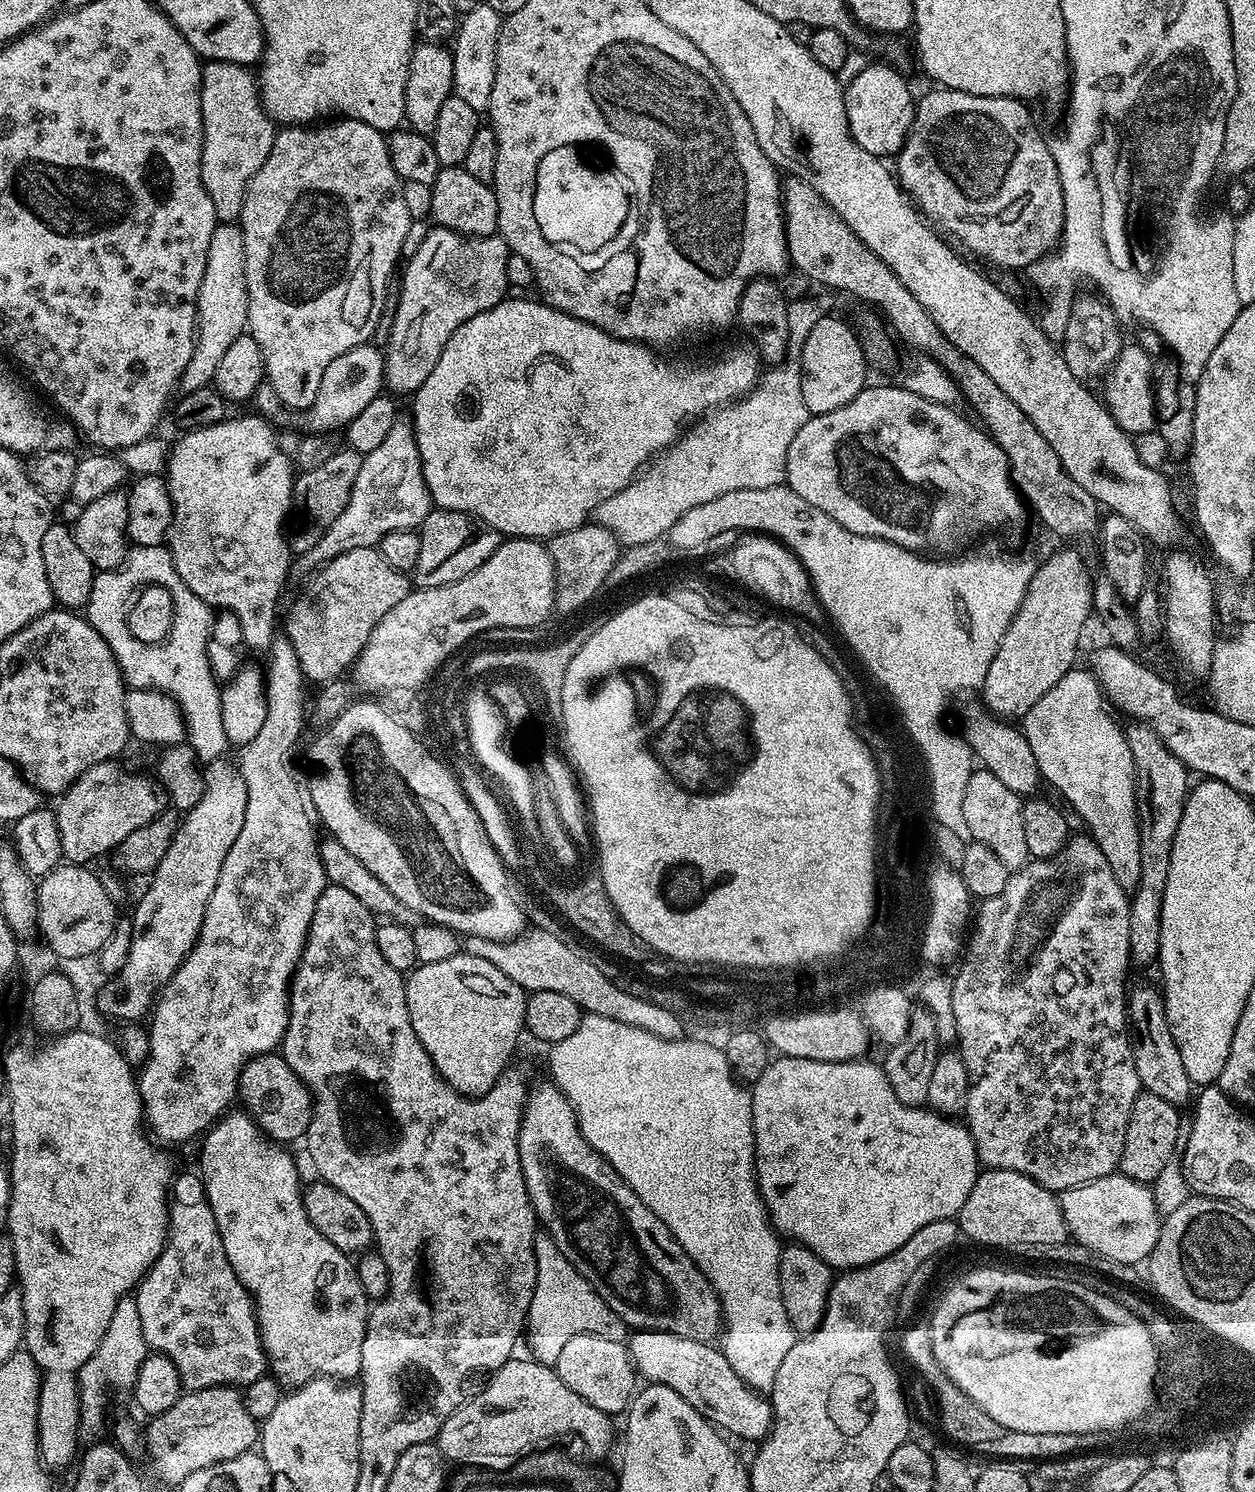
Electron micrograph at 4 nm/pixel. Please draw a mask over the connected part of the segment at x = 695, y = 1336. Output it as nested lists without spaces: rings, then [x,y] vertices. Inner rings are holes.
[[[545,1082],[529,1091],[528,1101],[524,1103],[524,1116],[520,1120],[518,1150],[522,1162],[522,1174],[526,1178],[526,1190],[530,1194],[530,1202],[539,1227],[552,1239],[554,1246],[558,1246],[558,1250],[564,1255],[566,1262],[570,1262],[570,1266],[574,1266],[574,1270],[578,1270],[578,1274],[582,1274],[582,1278],[586,1278],[586,1282],[592,1284],[592,1288],[604,1299],[606,1306],[610,1306],[610,1310],[614,1310],[614,1314],[618,1314],[622,1323],[628,1325],[632,1330],[669,1332],[678,1334],[682,1338],[705,1342],[715,1341],[721,1335],[722,1313],[718,1294],[710,1286],[710,1282],[704,1277],[702,1270],[698,1270],[698,1266],[686,1254],[686,1250],[682,1250],[682,1246],[678,1246],[672,1232],[652,1213],[650,1206],[646,1206],[646,1202],[642,1202],[642,1198],[638,1198],[638,1194],[634,1194],[634,1190],[630,1190],[628,1183],[592,1149],[590,1142],[586,1142],[586,1138],[582,1138],[582,1130],[578,1126],[574,1110],[564,1093],[555,1084]]]

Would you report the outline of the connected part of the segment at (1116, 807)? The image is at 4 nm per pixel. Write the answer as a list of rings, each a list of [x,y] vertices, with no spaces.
[[[1074,666],[1066,674],[1062,674],[1062,678],[1058,678],[1058,682],[1054,682],[1054,686],[1050,686],[1050,690],[1046,690],[1046,694],[1042,694],[1042,698],[1038,698],[1038,702],[1034,702],[1034,706],[1030,706],[1030,710],[1022,718],[1022,731],[1026,742],[1030,742],[1030,750],[1034,750],[1034,762],[1038,762],[1038,770],[1041,777],[1045,781],[1052,783],[1051,787],[1055,791],[1060,792],[1068,800],[1073,810],[1084,820],[1085,829],[1090,833],[1096,845],[1102,850],[1102,854],[1106,854],[1106,862],[1110,866],[1110,871],[1114,873],[1118,886],[1122,886],[1122,890],[1127,893],[1133,892],[1138,886],[1138,877],[1142,874],[1142,854],[1140,853],[1140,823],[1138,822],[1138,814],[1136,813],[1136,775],[1134,774],[1134,758],[1130,754],[1130,746],[1128,745],[1128,737],[1123,727],[1116,725],[1117,717],[1104,709],[1106,705],[1106,697],[1100,687],[1099,680],[1091,671],[1083,672],[1080,666]]]

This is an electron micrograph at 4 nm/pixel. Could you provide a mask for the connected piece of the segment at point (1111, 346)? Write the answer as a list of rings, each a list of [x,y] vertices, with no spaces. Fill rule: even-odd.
[[[1081,291],[1072,299],[1072,313],[1068,316],[1068,325],[1062,337],[1062,351],[1066,366],[1070,366],[1070,374],[1085,382],[1099,381],[1107,374],[1126,343],[1125,337],[1120,337],[1121,321],[1108,301],[1099,294],[1089,292]]]

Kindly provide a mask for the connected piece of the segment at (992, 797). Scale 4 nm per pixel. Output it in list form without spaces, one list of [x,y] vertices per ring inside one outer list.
[[[976,770],[973,771],[970,782],[966,782],[966,798],[962,798],[962,815],[966,818],[966,830],[970,830],[975,843],[990,846],[990,850],[994,850],[994,854],[998,854],[1002,866],[1006,866],[1009,870],[1023,868],[1030,859],[1026,850],[1026,833],[1022,827],[1023,809],[1022,797],[1014,794],[1014,790],[1009,790],[994,774]]]

